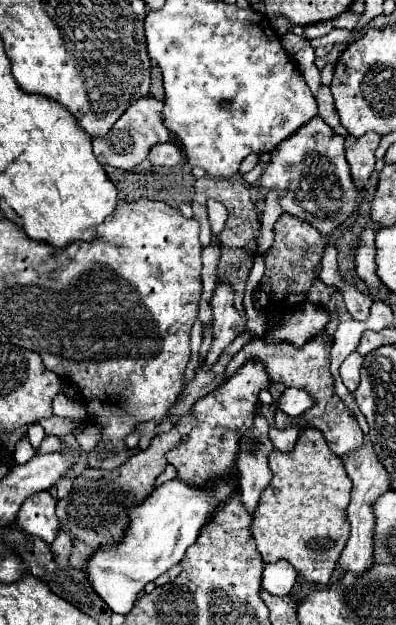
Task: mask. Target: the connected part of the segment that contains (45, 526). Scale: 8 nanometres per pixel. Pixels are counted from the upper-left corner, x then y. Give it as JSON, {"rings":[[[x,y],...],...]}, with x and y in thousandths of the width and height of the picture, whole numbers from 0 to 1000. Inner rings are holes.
{"rings":[[[121,786],[76,792],[40,824],[40,840],[71,856],[91,856],[116,869],[131,869],[152,843],[141,827],[141,798]]]}

